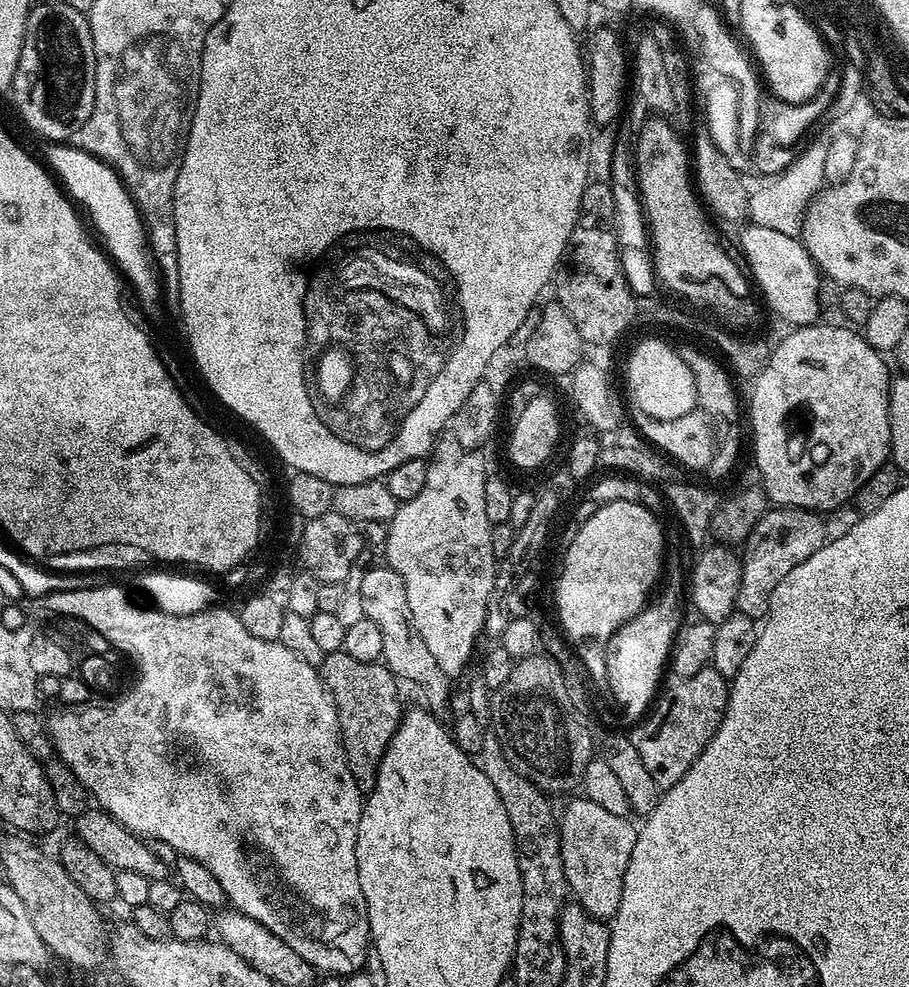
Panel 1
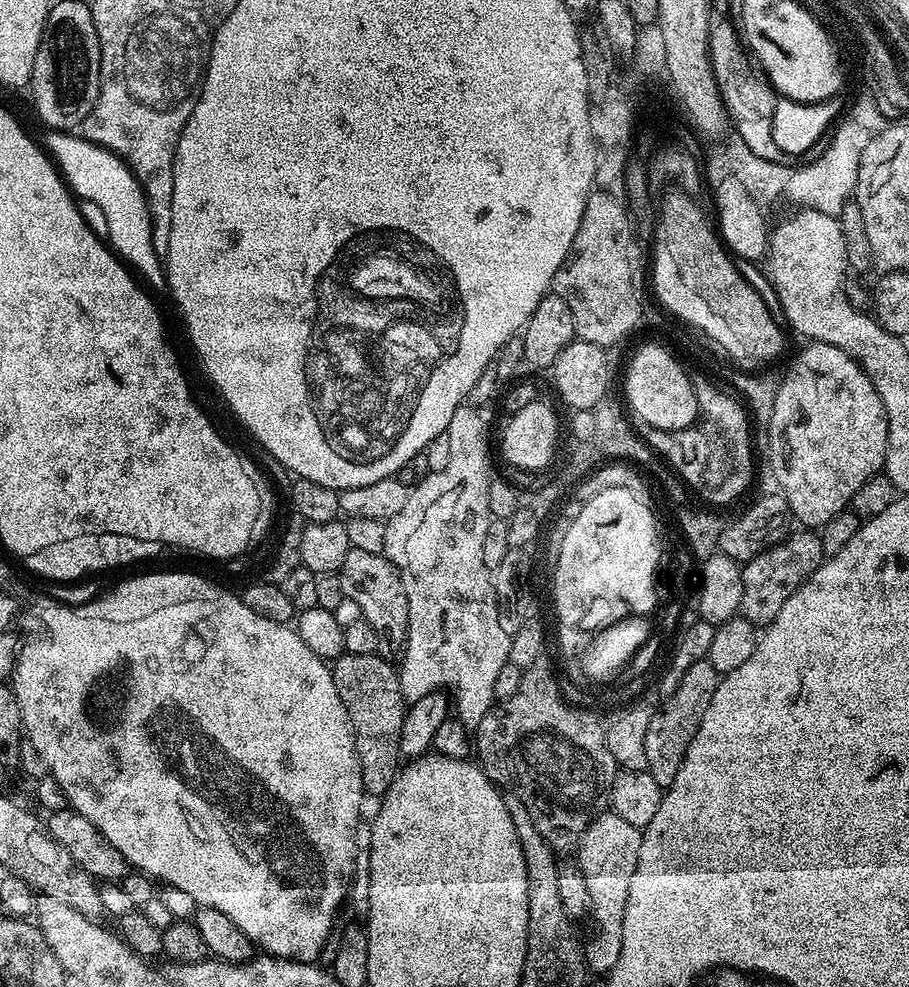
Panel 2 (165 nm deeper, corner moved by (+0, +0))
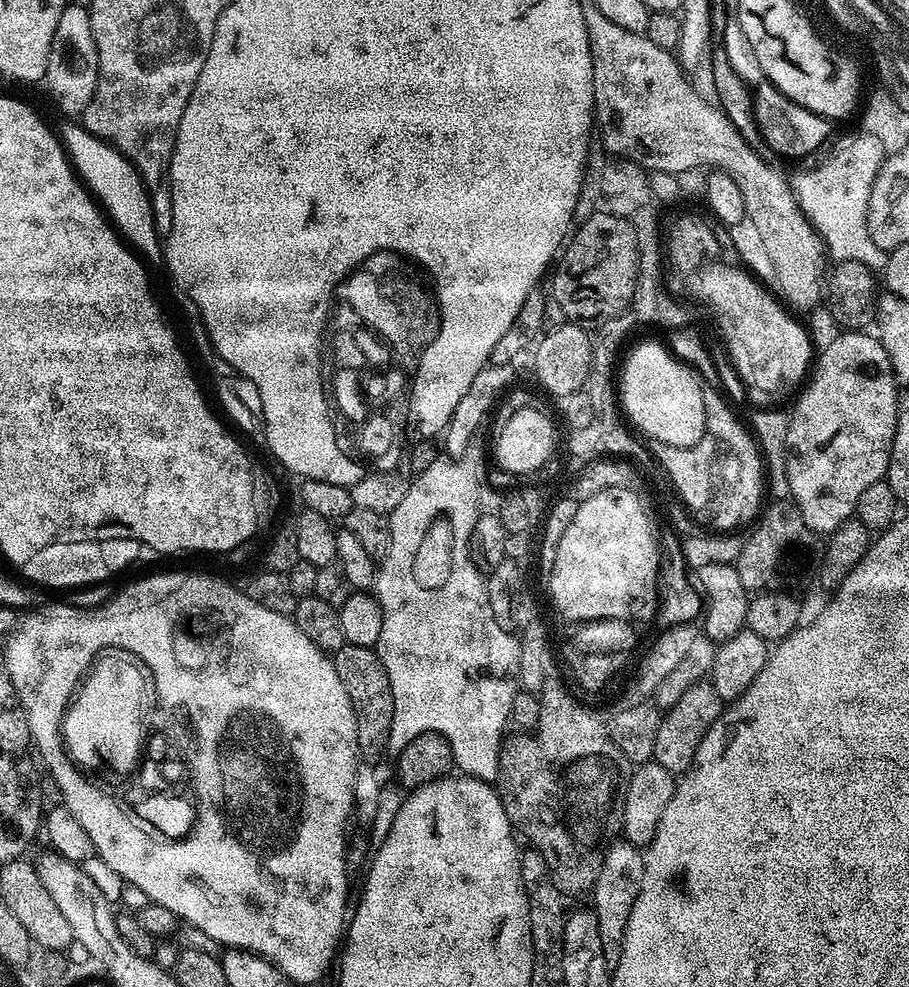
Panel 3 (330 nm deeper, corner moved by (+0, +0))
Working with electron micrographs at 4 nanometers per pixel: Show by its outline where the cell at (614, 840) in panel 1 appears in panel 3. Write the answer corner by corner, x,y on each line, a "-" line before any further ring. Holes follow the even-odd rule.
617,838
607,845
594,889
594,897
596,896
594,911
598,918
598,931
602,933
602,954
610,970
618,966
620,953
624,950
626,926
630,918
630,910
640,893
643,873
644,852
635,844
631,844
629,840

